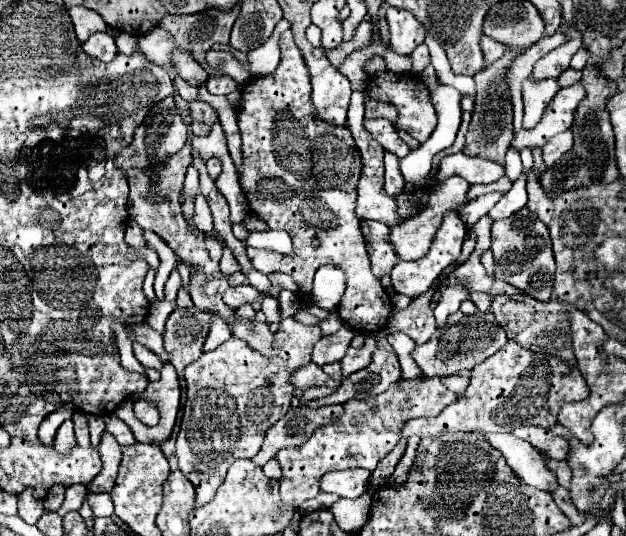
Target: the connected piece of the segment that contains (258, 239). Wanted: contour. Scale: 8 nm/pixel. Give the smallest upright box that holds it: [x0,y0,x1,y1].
[246,230,292,254]

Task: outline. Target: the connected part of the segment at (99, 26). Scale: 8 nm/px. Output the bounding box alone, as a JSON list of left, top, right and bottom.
[68,6,108,42]

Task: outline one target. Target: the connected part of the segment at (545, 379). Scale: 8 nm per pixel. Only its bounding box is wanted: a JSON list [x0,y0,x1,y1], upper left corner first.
[400,340,590,438]

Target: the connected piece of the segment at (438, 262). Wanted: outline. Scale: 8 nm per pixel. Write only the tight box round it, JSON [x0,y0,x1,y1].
[392,212,466,298]

